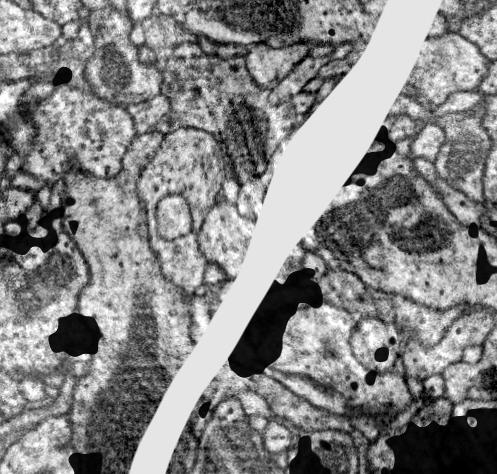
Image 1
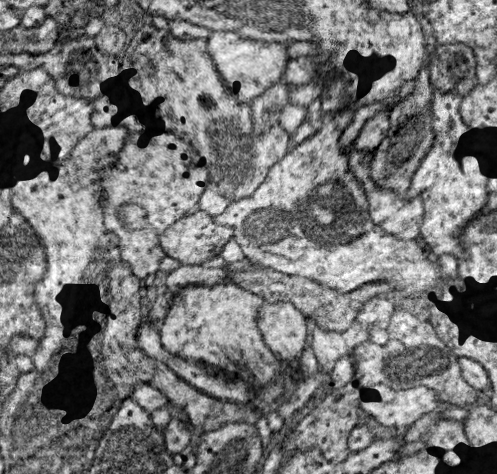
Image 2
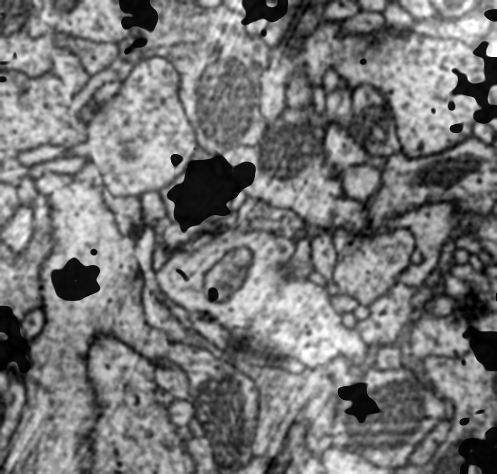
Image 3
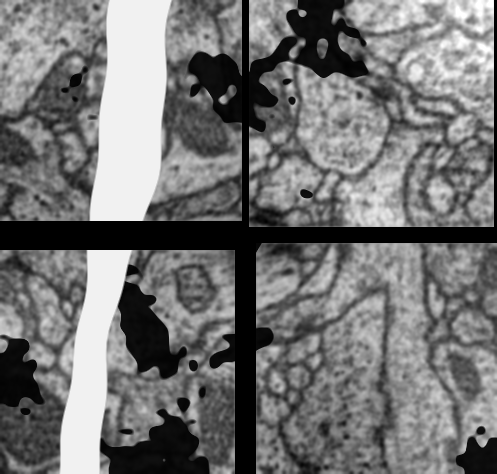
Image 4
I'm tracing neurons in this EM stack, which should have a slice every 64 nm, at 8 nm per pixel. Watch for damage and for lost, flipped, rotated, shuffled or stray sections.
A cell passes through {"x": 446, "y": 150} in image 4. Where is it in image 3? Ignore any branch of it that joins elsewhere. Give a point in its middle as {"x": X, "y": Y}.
{"x": 28, "y": 194}

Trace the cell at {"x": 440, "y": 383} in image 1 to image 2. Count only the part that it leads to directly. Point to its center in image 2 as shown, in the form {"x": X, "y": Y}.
{"x": 345, "y": 372}

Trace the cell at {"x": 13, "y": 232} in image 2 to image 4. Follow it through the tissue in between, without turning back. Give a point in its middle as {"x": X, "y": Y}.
{"x": 466, "y": 262}

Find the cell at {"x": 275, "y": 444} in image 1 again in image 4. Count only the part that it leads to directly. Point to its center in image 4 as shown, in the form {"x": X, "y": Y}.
{"x": 298, "y": 378}

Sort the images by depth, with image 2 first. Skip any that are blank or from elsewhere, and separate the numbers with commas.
2, 1, 3, 4

